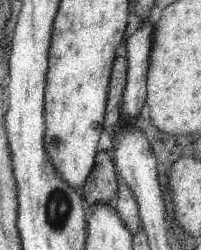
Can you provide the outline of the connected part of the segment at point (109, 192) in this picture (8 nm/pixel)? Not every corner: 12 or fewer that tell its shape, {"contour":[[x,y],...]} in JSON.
{"contour":[[98,151],[94,168],[78,191],[90,206],[116,196],[116,165]]}

